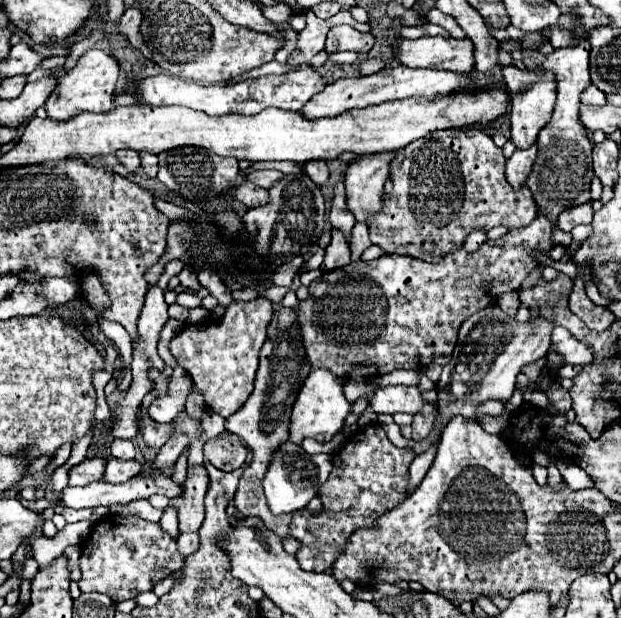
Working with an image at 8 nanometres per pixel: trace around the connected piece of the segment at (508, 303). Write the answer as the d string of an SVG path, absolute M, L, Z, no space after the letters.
M511 291L511 293L503 293L503 295L499 295L499 297L497 297L497 305L499 305L499 307L501 307L511 319L515 319L517 309L519 309L519 305L521 305L517 291Z

